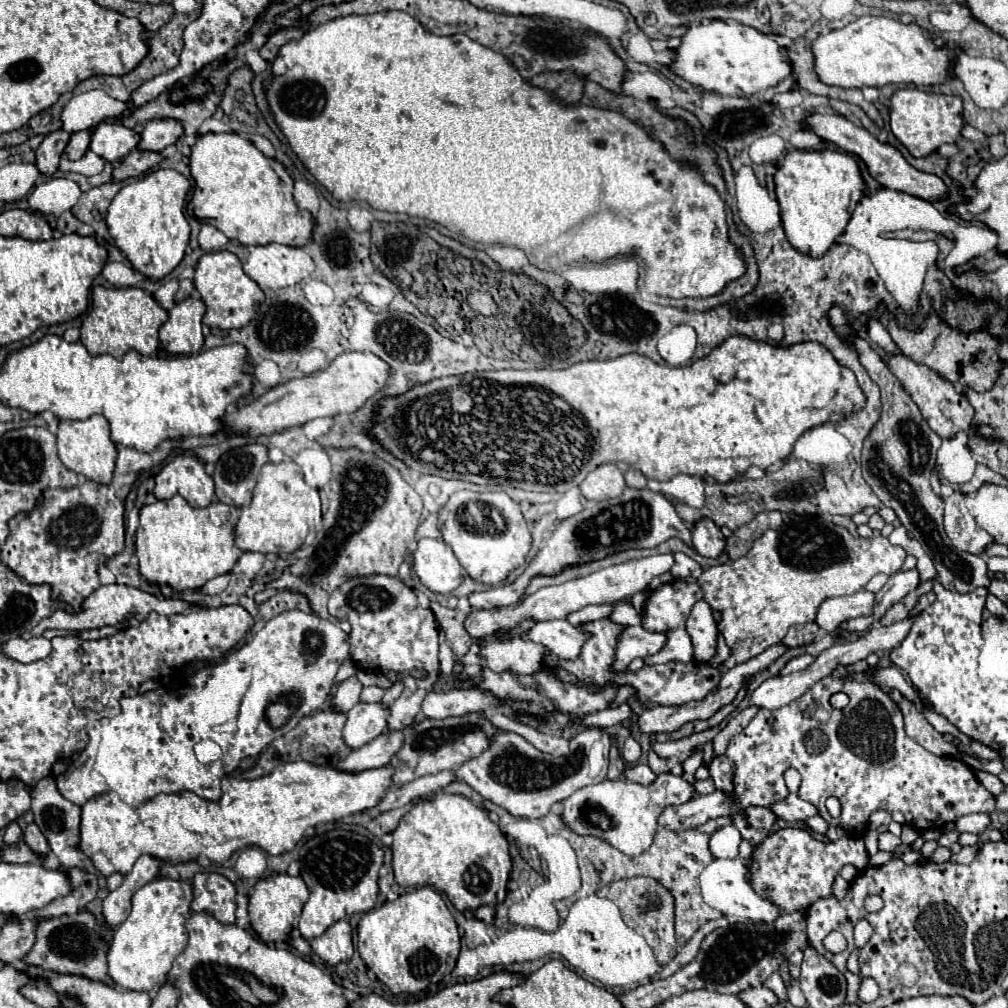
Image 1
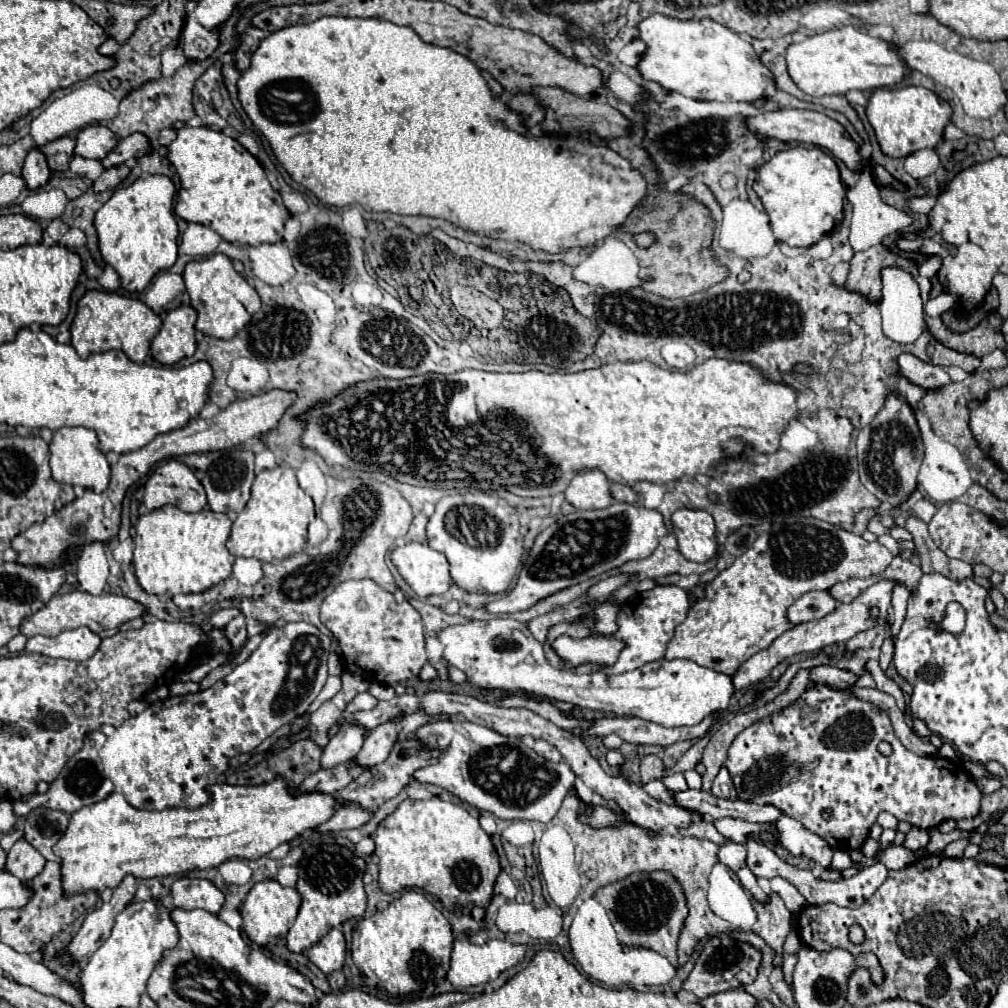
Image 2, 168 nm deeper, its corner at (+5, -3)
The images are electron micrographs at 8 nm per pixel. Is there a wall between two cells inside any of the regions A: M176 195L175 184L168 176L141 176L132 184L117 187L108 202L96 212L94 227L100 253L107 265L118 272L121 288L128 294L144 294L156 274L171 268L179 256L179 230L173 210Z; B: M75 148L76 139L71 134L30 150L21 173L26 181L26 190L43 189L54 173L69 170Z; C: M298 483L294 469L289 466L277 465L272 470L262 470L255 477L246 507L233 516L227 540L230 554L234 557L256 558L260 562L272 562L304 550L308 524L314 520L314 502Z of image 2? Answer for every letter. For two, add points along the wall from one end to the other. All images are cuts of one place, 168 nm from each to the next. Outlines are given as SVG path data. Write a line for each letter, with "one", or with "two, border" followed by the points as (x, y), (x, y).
A: one
B: two, border (40, 148), (45, 155), (49, 169), (53, 173)
C: one

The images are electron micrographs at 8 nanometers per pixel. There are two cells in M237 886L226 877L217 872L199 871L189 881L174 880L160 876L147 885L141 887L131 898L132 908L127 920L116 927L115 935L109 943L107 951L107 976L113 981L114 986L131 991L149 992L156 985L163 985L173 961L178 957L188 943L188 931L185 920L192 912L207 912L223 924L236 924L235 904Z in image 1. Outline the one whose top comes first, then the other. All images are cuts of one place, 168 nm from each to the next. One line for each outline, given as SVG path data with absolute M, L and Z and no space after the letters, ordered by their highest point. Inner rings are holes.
M199 871L189 880L193 889L192 912L207 912L223 924L236 924L236 889L217 872Z
M160 876L141 887L131 898L132 908L127 920L116 927L115 935L109 943L107 951L107 976L114 986L131 991L149 992L156 985L163 985L173 961L178 957L188 943L188 931L185 920L192 913L190 905L193 901L193 889L189 881L174 880Z

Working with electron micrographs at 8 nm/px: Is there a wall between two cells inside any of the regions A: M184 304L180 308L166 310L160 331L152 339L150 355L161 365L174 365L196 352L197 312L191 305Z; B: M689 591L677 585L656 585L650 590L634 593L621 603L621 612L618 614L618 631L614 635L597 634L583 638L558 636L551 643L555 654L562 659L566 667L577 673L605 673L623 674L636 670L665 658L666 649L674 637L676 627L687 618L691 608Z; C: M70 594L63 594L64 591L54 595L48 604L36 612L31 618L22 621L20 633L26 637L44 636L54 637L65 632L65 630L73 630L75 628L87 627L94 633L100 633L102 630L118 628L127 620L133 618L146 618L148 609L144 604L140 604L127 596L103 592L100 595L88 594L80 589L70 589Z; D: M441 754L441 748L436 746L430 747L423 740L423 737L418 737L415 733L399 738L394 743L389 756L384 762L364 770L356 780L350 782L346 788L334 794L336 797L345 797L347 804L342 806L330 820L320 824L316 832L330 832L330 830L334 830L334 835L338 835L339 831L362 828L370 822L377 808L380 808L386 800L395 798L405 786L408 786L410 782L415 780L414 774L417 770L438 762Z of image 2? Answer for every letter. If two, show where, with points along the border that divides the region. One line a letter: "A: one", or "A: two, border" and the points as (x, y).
A: one
B: two, border (613, 635), (625, 645), (615, 662), (608, 666), (586, 663), (573, 669)
C: one
D: two, border (347, 803), (356, 802), (373, 811)

